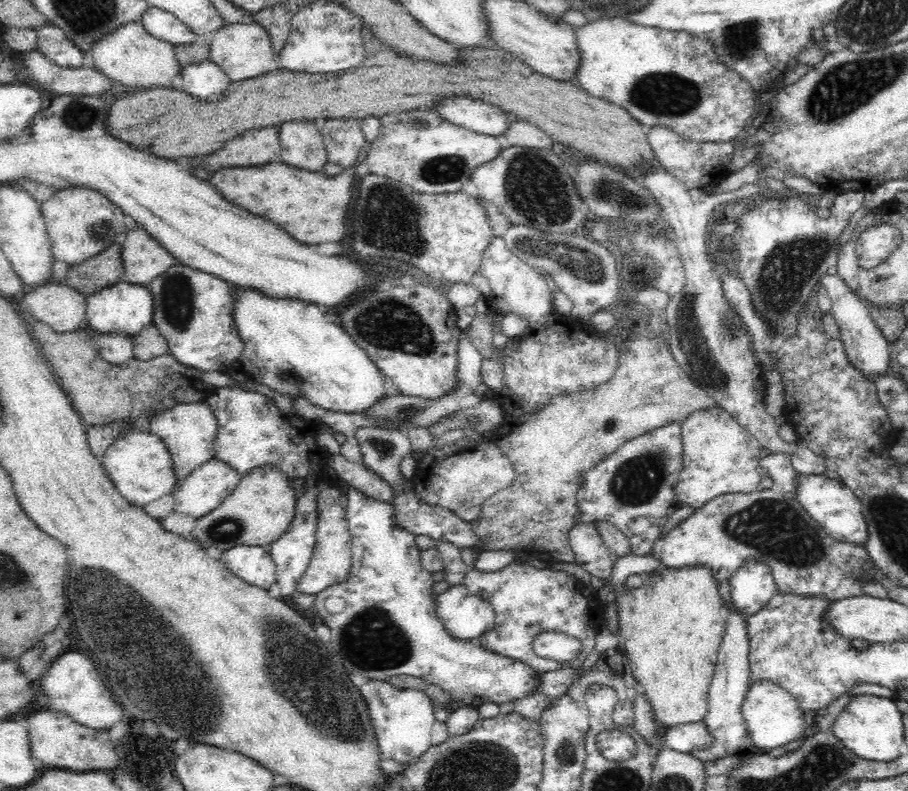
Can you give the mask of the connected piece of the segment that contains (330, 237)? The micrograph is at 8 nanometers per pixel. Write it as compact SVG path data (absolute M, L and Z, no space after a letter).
M362 158L344 169L340 176L326 176L323 172L306 172L279 161L249 167L230 167L215 170L210 184L226 201L252 215L272 220L284 228L294 240L302 244L340 242L346 234L346 212L352 200L354 176L363 172Z

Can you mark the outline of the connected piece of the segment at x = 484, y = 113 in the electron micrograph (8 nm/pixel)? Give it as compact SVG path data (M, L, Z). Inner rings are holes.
M470 96L442 98L442 102L436 106L436 112L450 124L488 136L500 136L510 126L506 111Z

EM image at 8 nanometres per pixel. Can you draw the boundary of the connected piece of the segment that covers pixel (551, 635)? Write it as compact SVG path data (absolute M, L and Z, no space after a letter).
M542 632L533 640L533 651L538 656L556 661L574 660L582 648L578 638L557 632Z

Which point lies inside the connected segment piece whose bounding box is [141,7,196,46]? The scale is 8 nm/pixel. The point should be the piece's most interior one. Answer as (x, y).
(163, 25)

